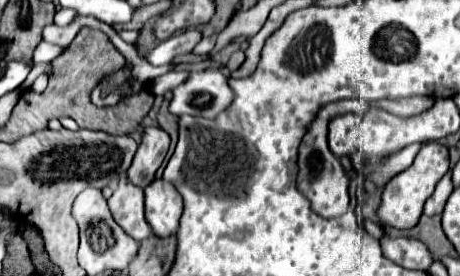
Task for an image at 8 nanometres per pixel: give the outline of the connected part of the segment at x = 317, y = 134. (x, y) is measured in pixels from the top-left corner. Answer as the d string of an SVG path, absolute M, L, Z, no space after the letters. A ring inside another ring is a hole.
M358 99L322 105L322 109L318 109L314 121L310 123L310 127L302 139L300 155L298 155L298 165L300 165L298 189L310 199L312 209L320 217L340 217L350 209L350 179L346 177L338 157L330 151L328 141L326 141L326 133L328 133L328 123L332 117L336 117L340 113L348 113L348 111L358 111L358 107L360 107Z

